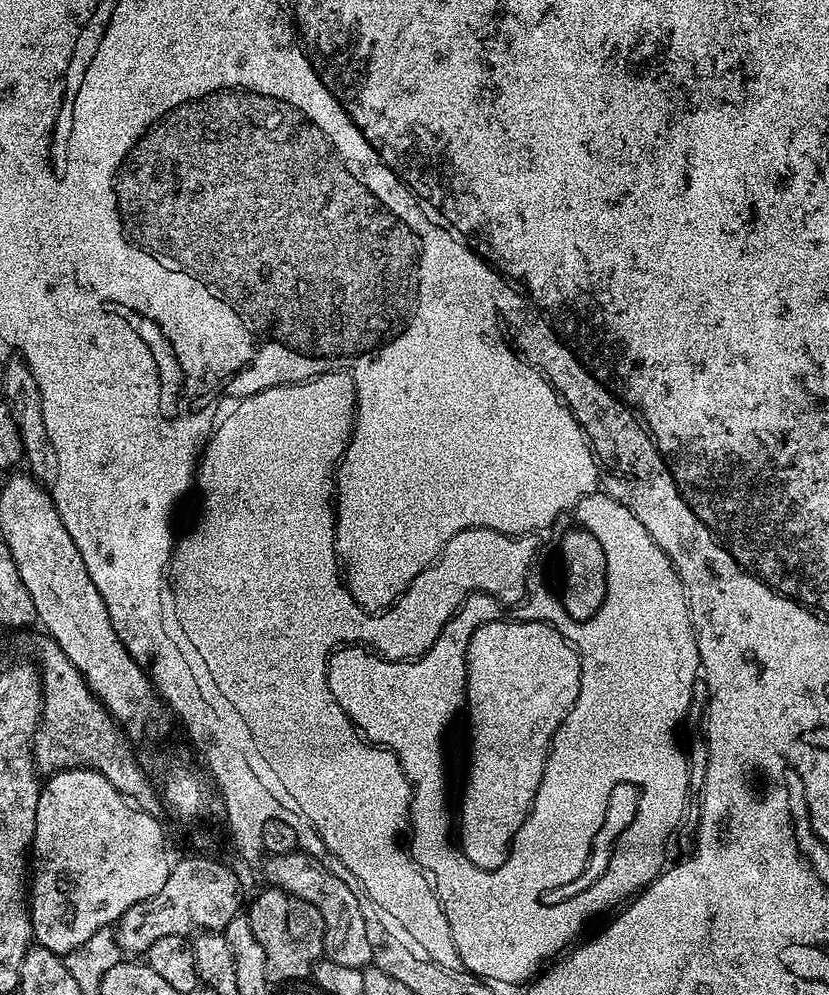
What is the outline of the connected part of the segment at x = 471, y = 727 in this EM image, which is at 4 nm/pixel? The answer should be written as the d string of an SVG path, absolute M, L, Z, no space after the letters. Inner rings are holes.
M498 618L494 622L486 622L486 626L478 626L478 630L474 630L474 634L470 638L470 646L468 647L468 683L466 685L466 716L468 712L468 781L464 784L464 797L460 800L460 812L458 808L458 843L460 848L466 854L466 858L470 858L470 862L474 862L476 868L481 868L487 872L493 872L496 868L500 868L508 861L508 853L505 848L494 848L498 844L476 844L474 840L474 832L480 834L480 830L474 830L472 824L484 824L482 832L488 836L492 832L496 832L492 826L498 826L496 822L492 822L494 818L494 810L496 806L492 806L496 802L496 788L492 788L492 784L500 784L502 780L498 780L500 776L504 776L504 756L510 754L510 740L524 740L524 738L536 738L536 730L542 730L542 722L563 722L566 714L570 714L570 710L574 706L574 702L578 698L578 690L580 689L580 655L575 648L568 643L568 639L564 637L557 628L553 628L551 624L529 618L529 620L504 620Z

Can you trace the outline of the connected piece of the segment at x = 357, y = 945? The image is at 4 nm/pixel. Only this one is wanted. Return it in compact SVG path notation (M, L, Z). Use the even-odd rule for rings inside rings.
M302 851L287 852L281 856L269 855L268 861L264 864L264 876L269 885L280 888L283 892L288 892L292 896L302 898L302 902L310 902L318 914L322 914L322 926L324 927L324 956L327 959L338 962L340 966L359 968L361 970L369 967L373 963L374 953L370 946L370 938L366 938L366 922L362 918L361 897L357 889L348 880L343 880L338 874L330 874L326 866L322 866L320 860L315 860L313 856L307 856Z

